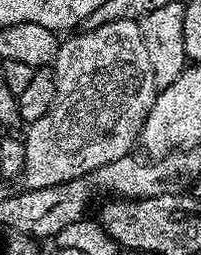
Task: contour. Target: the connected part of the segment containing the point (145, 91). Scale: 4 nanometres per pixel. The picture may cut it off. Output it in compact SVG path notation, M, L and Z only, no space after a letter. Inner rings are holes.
M114 20L113 23L102 24L93 30L81 29L76 33L68 36L73 38L65 37L56 53L54 104L50 104L50 112L46 112L46 116L27 127L28 138L23 139L22 179L24 178L25 182L23 185L30 190L60 185L74 178L85 177L100 165L108 165L119 157L129 155L131 146L137 145L146 116L158 93L139 31L139 21Z

